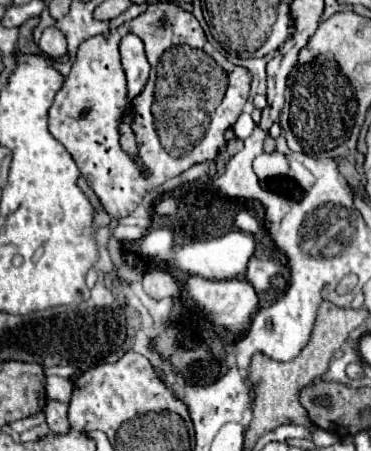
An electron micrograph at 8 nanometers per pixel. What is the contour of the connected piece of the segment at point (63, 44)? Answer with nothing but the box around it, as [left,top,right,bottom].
[39,26,67,60]

